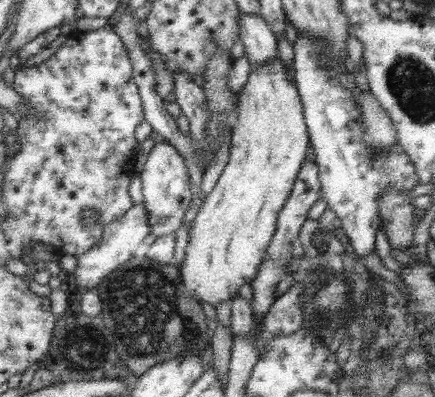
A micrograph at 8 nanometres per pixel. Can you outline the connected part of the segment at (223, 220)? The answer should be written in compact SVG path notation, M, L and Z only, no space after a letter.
M279 59L267 66L250 67L247 82L237 93L235 124L231 126L231 144L228 157L215 185L204 197L188 232L182 262L178 265L180 277L189 298L207 302L215 307L221 300L229 301L239 293L243 284L250 284L266 255L267 244L275 231L275 222L285 203L297 172L306 156L307 126L304 124L299 95L289 77L284 74Z

